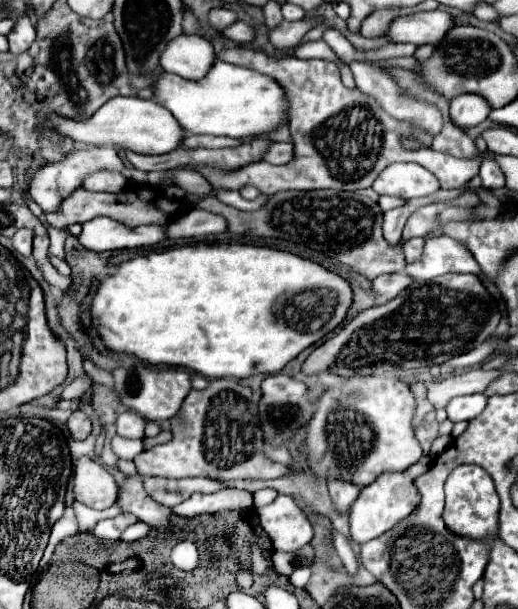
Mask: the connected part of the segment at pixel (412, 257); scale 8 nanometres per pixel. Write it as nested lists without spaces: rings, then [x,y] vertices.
[[[415,237],[411,241],[405,243],[405,257],[407,257],[407,263],[413,263],[413,261],[419,261],[421,259],[421,253],[423,253],[423,245],[425,245],[425,239],[421,237]]]

